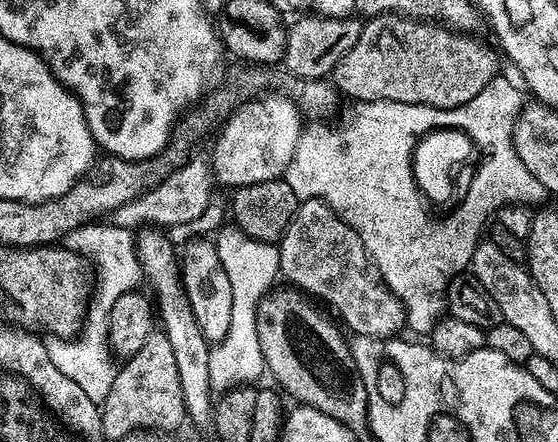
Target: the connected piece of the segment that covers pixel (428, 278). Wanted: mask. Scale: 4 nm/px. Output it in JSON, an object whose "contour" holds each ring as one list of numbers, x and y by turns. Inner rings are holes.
{"contour":[[389,99,356,101,337,123,307,124,282,178,297,197,321,199,356,230,382,282,392,294,406,301,407,330,428,333,445,314,449,278,471,264,476,246,472,244,472,235,436,235,435,218,424,219,424,223,400,223,400,203,408,203,408,195,400,199,400,191,412,191,412,187,396,183,400,179,396,175,396,167,400,167,396,159,408,147,414,150,429,131,448,125,440,119,443,107,427,103,396,107,397,104,398,101],[384,155,388,155,388,171,380,162]]}

